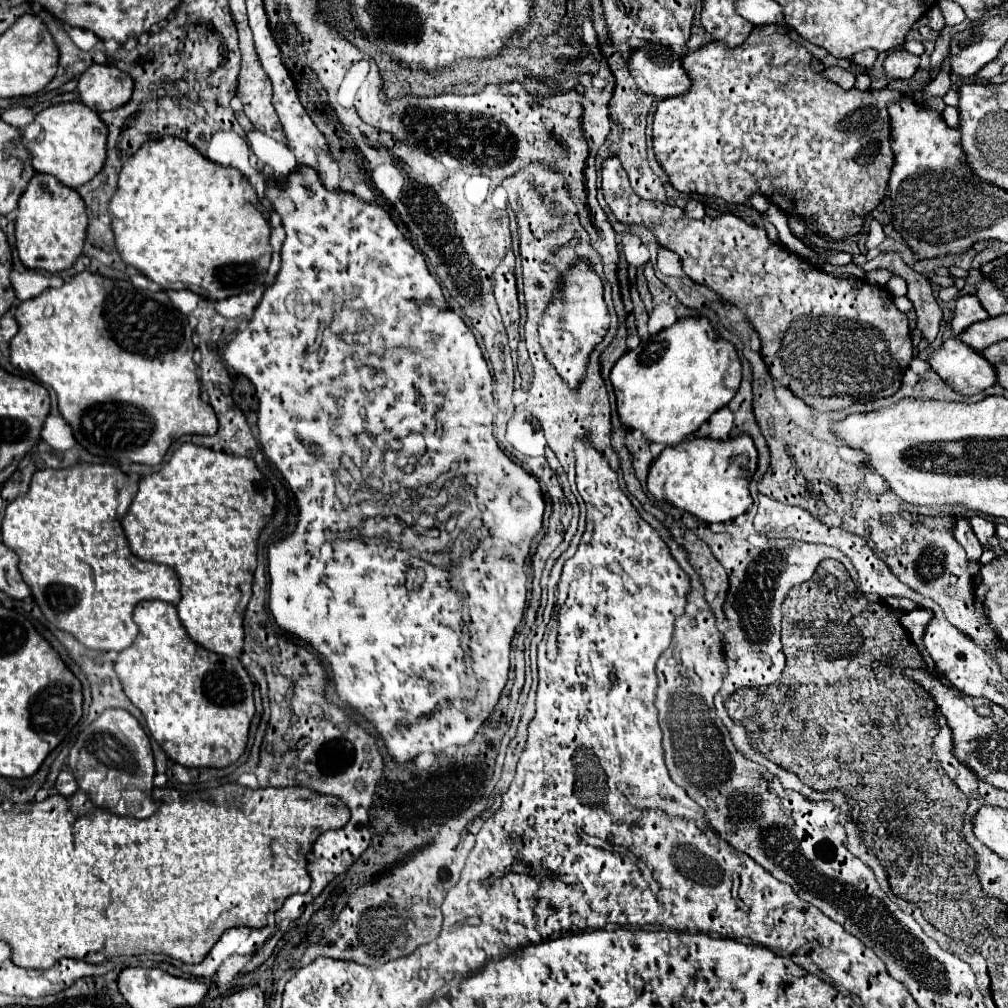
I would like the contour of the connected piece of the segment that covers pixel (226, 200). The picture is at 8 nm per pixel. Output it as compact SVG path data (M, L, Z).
M164 136L146 142L122 168L118 190L110 200L112 230L122 260L158 282L164 290L192 290L208 300L224 300L264 284L272 258L270 224L262 214L260 198L248 180L234 168L210 162L182 138Z

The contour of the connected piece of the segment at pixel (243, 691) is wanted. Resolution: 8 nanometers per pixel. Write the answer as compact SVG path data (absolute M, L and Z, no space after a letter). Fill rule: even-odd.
M158 600L140 602L134 610L134 622L140 628L140 634L132 646L120 652L114 668L118 678L122 678L126 696L144 714L152 738L162 746L168 758L186 768L226 768L236 762L246 750L248 730L256 710L254 682L250 680L246 668L236 658L214 654L192 642L174 604Z

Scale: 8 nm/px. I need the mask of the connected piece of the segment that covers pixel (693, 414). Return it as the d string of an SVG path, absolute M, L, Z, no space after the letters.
M706 318L676 320L670 328L644 338L638 348L628 350L610 372L622 424L632 430L642 430L650 442L662 442L666 446L676 446L682 438L694 434L716 410L726 406L738 392L740 380L742 364L734 344L720 338Z

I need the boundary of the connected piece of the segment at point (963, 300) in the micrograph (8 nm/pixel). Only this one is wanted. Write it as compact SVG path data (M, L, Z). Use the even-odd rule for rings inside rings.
M966 294L960 296L956 300L956 310L954 310L954 320L952 320L952 330L958 336L962 330L966 330L970 324L986 320L988 314L982 308L982 304L978 302L978 298L974 294Z

